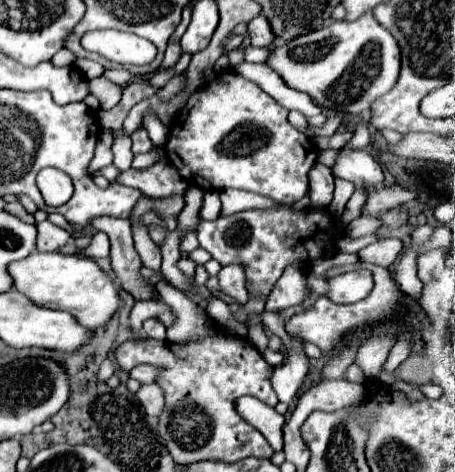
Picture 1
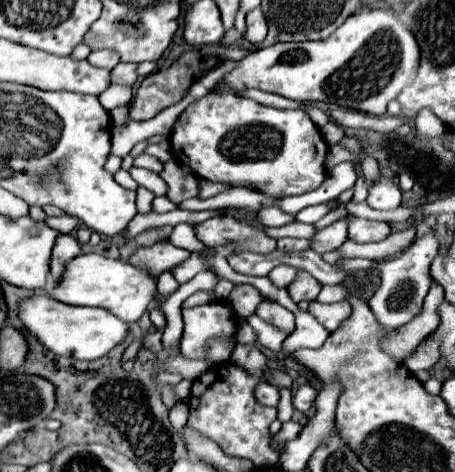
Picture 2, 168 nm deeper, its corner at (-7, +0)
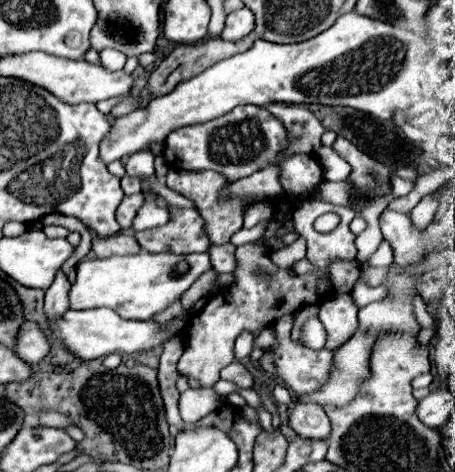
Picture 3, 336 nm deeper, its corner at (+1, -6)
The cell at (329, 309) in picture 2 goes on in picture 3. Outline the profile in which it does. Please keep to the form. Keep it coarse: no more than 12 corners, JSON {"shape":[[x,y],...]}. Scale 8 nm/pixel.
{"shape":[[350,294],[320,304],[318,318],[328,332],[328,350],[356,332]]}

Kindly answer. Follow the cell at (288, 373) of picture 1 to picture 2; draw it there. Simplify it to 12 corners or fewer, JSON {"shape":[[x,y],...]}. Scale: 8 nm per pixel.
{"shape":[[300,384],[292,402],[300,412],[308,412],[316,390],[310,384]]}

